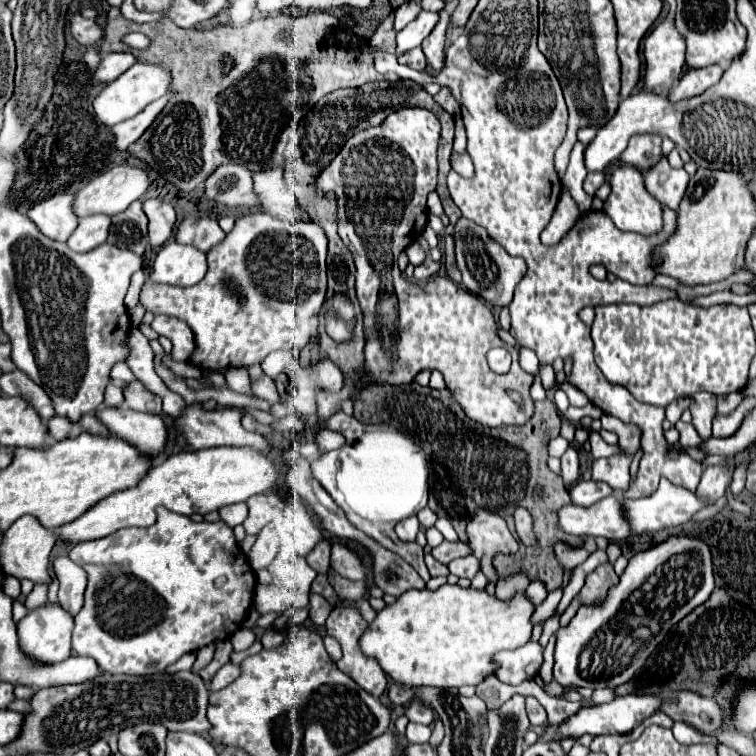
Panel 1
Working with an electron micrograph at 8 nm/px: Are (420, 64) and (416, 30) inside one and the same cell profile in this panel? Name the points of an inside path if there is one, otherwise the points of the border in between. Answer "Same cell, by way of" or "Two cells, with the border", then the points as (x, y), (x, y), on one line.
Two cells, with the border (397, 55), (402, 55), (404, 52), (410, 51), (412, 48), (421, 46)

